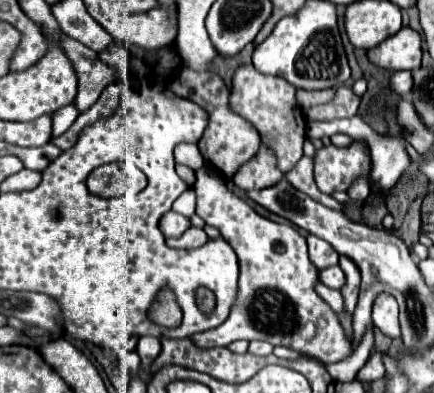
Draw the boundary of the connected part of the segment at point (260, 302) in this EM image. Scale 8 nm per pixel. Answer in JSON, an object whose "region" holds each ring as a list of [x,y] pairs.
{"region":[[[200,168],[194,192],[198,196],[196,214],[218,228],[222,238],[234,248],[240,262],[238,300],[228,320],[214,330],[192,336],[198,346],[228,346],[234,340],[264,340],[274,346],[290,346],[322,362],[340,362],[352,356],[352,338],[346,336],[338,316],[314,290],[318,268],[310,262],[306,238],[290,224],[276,224],[262,218],[238,198],[218,174]]]}

